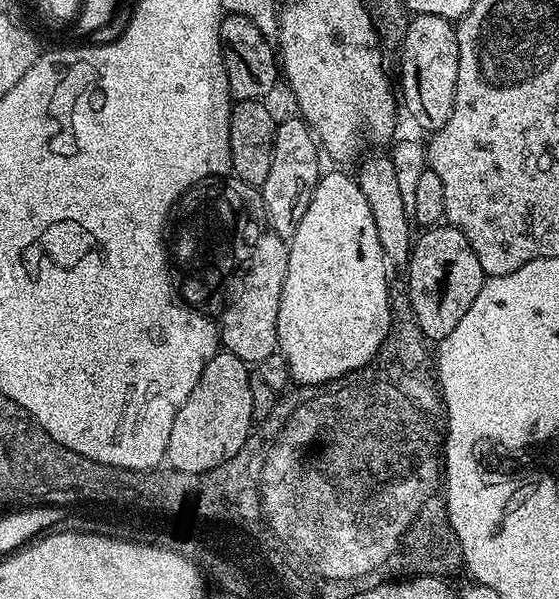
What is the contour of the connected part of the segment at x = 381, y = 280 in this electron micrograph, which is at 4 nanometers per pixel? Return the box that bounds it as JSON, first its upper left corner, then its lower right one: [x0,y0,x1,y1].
[277,172,393,385]

